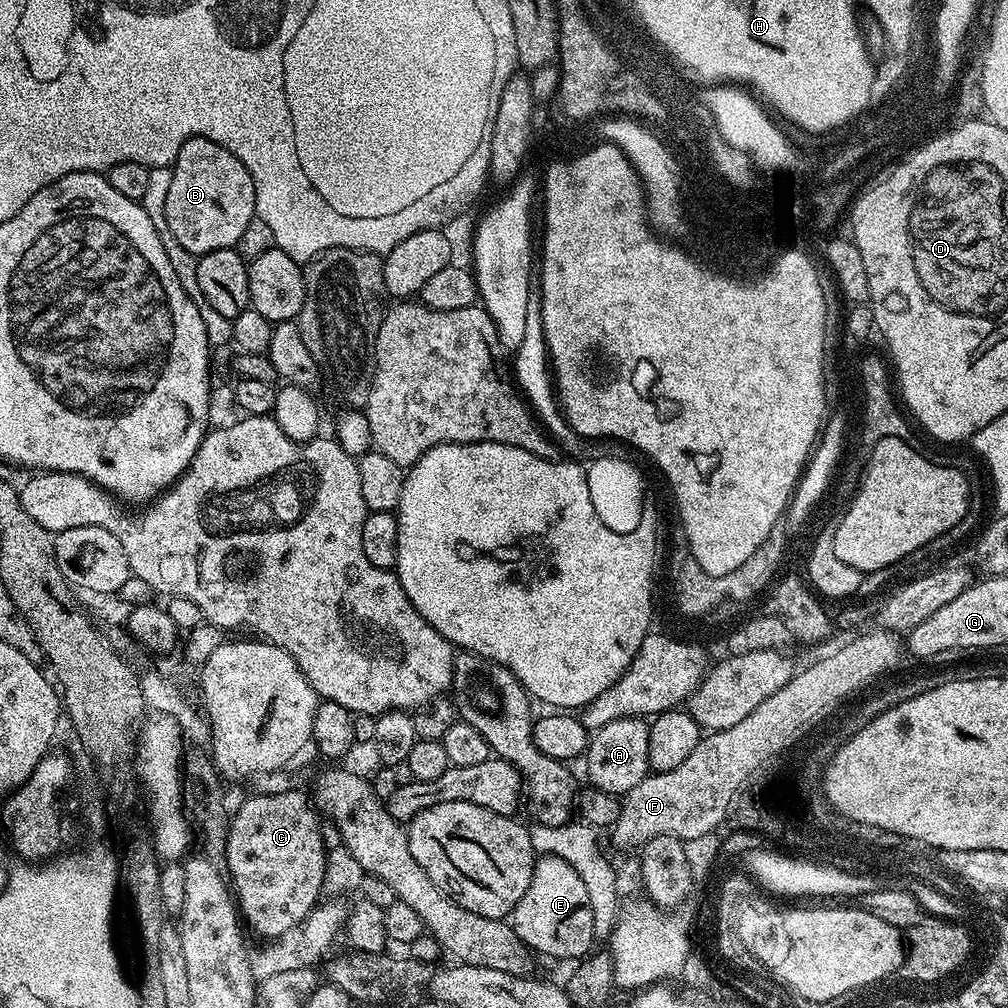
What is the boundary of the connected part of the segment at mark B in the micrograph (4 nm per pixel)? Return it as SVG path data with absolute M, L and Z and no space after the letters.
M191 136L178 150L176 163L170 168L171 172L168 189L164 192L163 227L166 232L168 227L167 235L172 235L180 250L193 258L205 256L207 252L214 250L235 248L242 238L242 230L246 230L246 226L250 226L256 216L256 191L246 166L242 166L242 162L234 158L230 150L218 146L218 142L210 142L210 138L205 136Z

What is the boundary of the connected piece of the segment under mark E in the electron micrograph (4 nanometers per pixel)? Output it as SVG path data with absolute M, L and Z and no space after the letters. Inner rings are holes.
M541 855L533 863L528 877L528 889L520 899L518 913L520 917L514 920L514 927L518 938L523 944L528 945L533 953L541 952L544 956L553 956L556 960L579 961L593 951L591 906L588 904L586 888L583 880L574 870L574 866L558 856Z

